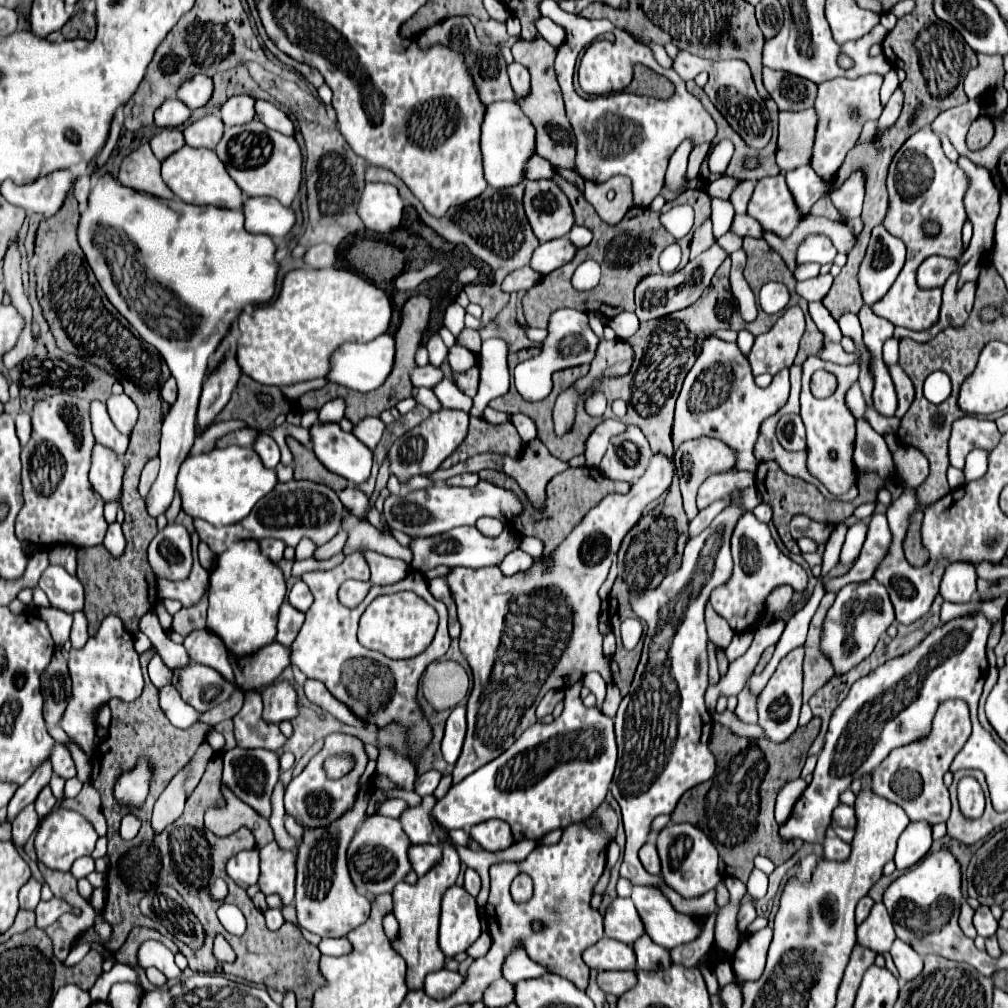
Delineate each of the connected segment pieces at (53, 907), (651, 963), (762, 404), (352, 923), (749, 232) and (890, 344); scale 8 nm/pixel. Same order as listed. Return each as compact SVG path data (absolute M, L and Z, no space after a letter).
M53 898L53 900L49 900L49 902L39 902L37 904L37 908L35 908L35 916L37 916L37 928L47 928L49 924L53 924L53 918L57 920L57 916L59 914L63 914L65 910L67 910L69 906L63 902L63 900L59 900L59 898Z
M639 936L635 940L633 952L635 952L635 958L637 958L637 968L641 968L641 970L659 970L659 968L671 964L669 950L659 948L647 936Z
M707 338L693 368L687 372L681 394L677 398L673 444L679 446L685 440L701 436L717 438L737 454L731 470L755 472L759 462L753 456L753 446L757 442L759 428L765 418L773 416L787 404L789 393L789 370L781 370L767 388L759 388L753 380L751 368L747 366L747 358L739 354L735 342L719 342L719 338Z
M370 760L361 777L359 794L355 804L337 820L319 828L303 828L303 838L299 846L299 872L297 872L297 892L295 892L295 908L299 926L319 934L323 938L341 938L347 932L355 930L369 918L369 900L359 894L349 878L347 870L347 846L365 818L367 802L371 798L371 777L376 773L376 760Z
M735 214L733 224L731 224L731 232L737 236L757 236L761 238L761 226L759 222L755 222L755 218L751 218L749 214Z
M889 338L887 342L885 342L885 346L883 346L883 362L887 364L887 366L893 366L893 364L897 364L897 360L899 360L899 354L897 354L897 340L895 338Z

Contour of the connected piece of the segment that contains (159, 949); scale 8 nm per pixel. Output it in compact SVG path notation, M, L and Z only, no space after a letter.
M145 940L139 946L137 966L143 970L155 966L157 970L161 970L167 976L167 980L175 980L181 976L181 970L173 962L173 952L159 940Z

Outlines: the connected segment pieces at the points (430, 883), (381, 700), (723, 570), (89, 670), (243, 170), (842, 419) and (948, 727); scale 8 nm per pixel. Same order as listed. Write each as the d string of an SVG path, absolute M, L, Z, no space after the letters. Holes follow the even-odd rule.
M447 838L445 842L439 842L441 846L441 860L425 874L421 876L415 884L405 884L399 882L393 888L393 904L395 904L395 918L399 922L401 934L393 942L393 948L405 958L407 962L407 986L411 990L417 990L423 986L423 978L431 970L443 968L443 952L437 942L437 930L439 930L439 908L441 908L441 896L447 888L451 888L459 876L459 854L455 848L455 842Z
M361 554L347 556L339 566L335 566L331 570L315 570L315 572L307 572L301 576L301 580L311 588L315 602L307 610L305 624L301 626L295 642L291 644L291 664L299 666L299 670L305 676L321 680L325 684L325 688L339 702L343 702L355 716L359 716L363 722L375 724L379 730L387 728L391 724L403 726L405 738L407 738L409 760L413 762L413 766L417 766L421 752L429 746L429 742L433 738L431 724L427 722L427 718L417 702L417 686L419 686L419 678L425 672L425 668L433 660L441 658L451 644L451 638L447 634L447 608L443 602L439 602L431 596L428 582L425 582L425 578L419 572L411 572L405 580L401 580L393 586L373 586L369 590L367 598L359 606L345 608L337 600L337 590L347 578L369 580L369 568ZM403 590L411 590L415 594L419 594L427 604L431 604L437 610L439 628L437 628L437 634L435 634L431 646L425 652L421 652L419 656L413 656L407 660L389 660L385 654L367 650L359 644L357 622L359 622L361 614L365 612L365 608L377 596L395 594L395 592L403 592Z
M729 506L715 516L707 530L687 542L679 570L667 574L655 590L643 590L639 596L629 598L631 610L645 622L647 630L643 636L641 662L631 684L633 688L621 700L615 714L619 760L611 782L611 794L621 806L627 834L621 876L631 880L631 884L659 888L671 906L683 914L708 916L715 912L715 890L689 900L679 898L679 894L675 894L675 890L671 890L659 876L651 876L643 870L637 852L649 840L651 820L659 814L671 814L675 802L685 790L707 782L715 774L715 756L707 746L711 714L703 698L707 690L709 640L703 620L711 592L731 578L733 562L729 542L739 514L743 514L743 510ZM707 558L711 558L709 574L701 566Z
M107 616L99 626L97 634L87 640L81 650L69 652L69 676L73 686L73 698L67 704L61 728L81 746L81 750L91 756L95 748L95 716L101 706L105 706L111 698L119 698L123 702L133 702L143 692L143 674L139 666L139 654L133 648L133 634L129 634L117 616Z
M253 120L227 128L215 152L245 196L271 196L277 198L283 206L291 206L295 200L303 176L303 158L301 148L293 136L269 130L259 120Z
M809 356L803 362L801 368L803 368L803 380L801 380L801 418L803 418L803 424L807 428L807 454L809 454L807 466L809 466L811 474L815 474L825 486L829 486L827 490L831 494L839 496L839 494L845 494L847 486L851 486L851 482L857 482L857 478L859 478L859 472L855 470L855 464L853 464L855 420L853 420L851 412L847 410L845 400L843 400L847 388L859 376L859 364L839 366L839 364L833 364L833 362L823 362L819 356ZM815 370L827 370L827 372L831 372L839 380L837 390L829 398L817 400L815 396L811 396L809 380L811 380ZM829 452L837 452L837 460L831 460Z
M945 700L939 704L931 732L925 738L919 738L901 748L893 748L889 756L873 770L873 788L879 796L889 798L899 804L911 822L929 822L939 824L947 822L951 802L947 786L943 784L943 774L949 770L955 754L963 748L971 734L969 710L963 700Z

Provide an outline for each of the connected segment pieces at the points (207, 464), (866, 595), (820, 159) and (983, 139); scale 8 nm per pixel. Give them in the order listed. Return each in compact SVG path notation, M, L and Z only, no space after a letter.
M229 446L189 456L177 476L177 492L181 494L181 510L191 518L201 518L215 528L241 522L253 506L269 494L277 484L275 470L267 470L255 450Z
M875 580L851 584L849 598L835 598L833 606L827 610L821 630L821 654L831 662L835 676L849 672L859 662L863 662L873 652L875 644L887 632L893 620L895 616L887 598L887 590L883 590L883 586L879 586Z
M867 74L855 80L849 78L833 78L817 86L815 98L815 112L817 112L817 128L815 128L815 142L811 152L811 168L819 174L823 182L833 182L839 166L843 164L845 154L855 146L861 128L867 120L877 120L881 116L881 88L883 76Z
M973 124L969 128L969 134L967 134L967 146L969 150L981 150L985 148L993 138L993 124Z

